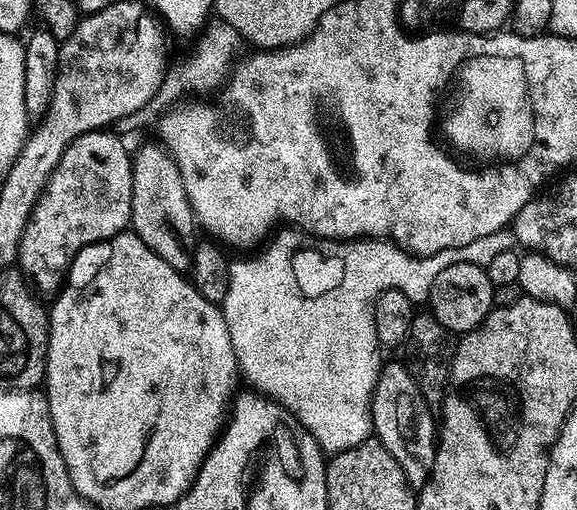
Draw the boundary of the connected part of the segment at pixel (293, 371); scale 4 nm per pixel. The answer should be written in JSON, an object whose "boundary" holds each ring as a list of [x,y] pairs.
{"boundary":[[[297,227],[279,228],[269,238],[268,244],[265,246],[267,249],[263,253],[258,253],[255,257],[246,257],[243,261],[231,260],[229,262],[230,278],[228,279],[228,291],[220,302],[220,308],[222,310],[222,317],[226,320],[228,335],[232,339],[232,347],[238,360],[239,370],[242,375],[245,374],[247,379],[254,384],[251,386],[257,392],[271,397],[279,405],[284,406],[313,435],[316,443],[322,448],[323,454],[333,455],[343,453],[357,445],[367,444],[368,438],[372,433],[370,400],[374,394],[378,372],[382,370],[384,364],[384,357],[378,354],[380,352],[378,336],[372,327],[375,299],[384,291],[395,289],[404,295],[408,295],[408,299],[412,302],[429,302],[432,283],[436,283],[436,275],[440,275],[440,271],[444,271],[444,267],[452,267],[452,263],[460,263],[461,261],[467,261],[473,265],[484,267],[488,263],[492,263],[492,259],[495,255],[500,255],[500,251],[514,249],[515,245],[513,228],[507,227],[496,231],[492,235],[484,235],[484,239],[476,239],[476,243],[468,243],[459,249],[445,249],[436,255],[415,257],[413,253],[407,253],[406,250],[394,244],[394,242],[385,239],[331,239],[329,237],[315,237],[309,233],[303,233]]]}

